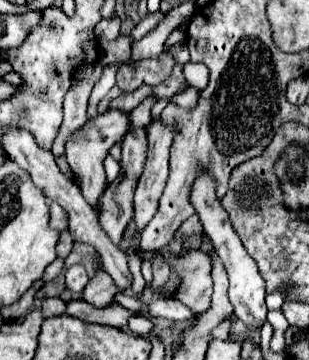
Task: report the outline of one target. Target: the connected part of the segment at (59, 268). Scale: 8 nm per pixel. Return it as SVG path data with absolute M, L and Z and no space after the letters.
M57 257L57 259L55 259L51 264L49 264L45 269L43 276L41 277L43 283L50 282L56 277L58 277L63 271L64 263L64 259Z

